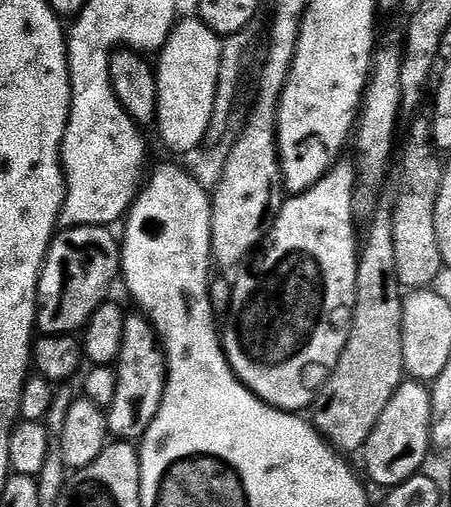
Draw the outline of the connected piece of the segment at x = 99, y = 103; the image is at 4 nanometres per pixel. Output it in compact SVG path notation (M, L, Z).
M91 66L89 80L83 80L83 92L71 92L71 105L67 110L67 121L59 138L60 165L63 167L63 197L60 200L59 214L69 214L69 206L89 208L89 226L104 227L105 222L113 222L129 206L129 201L138 193L137 181L141 178L141 161L145 150L133 134L125 131L126 119L122 107L115 97L107 77L107 66Z

